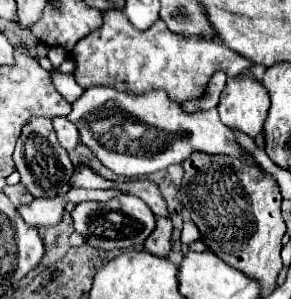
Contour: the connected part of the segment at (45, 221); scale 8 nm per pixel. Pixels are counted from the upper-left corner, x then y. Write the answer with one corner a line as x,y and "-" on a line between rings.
70,188
64,193
58,193
52,199
44,199
38,197
32,203
18,207
20,215
24,217
24,221
36,229
46,229
46,227
55,226
60,223
62,213
66,211
66,207
76,205
82,201
96,200
106,202
121,194
120,191
109,190
93,190
82,188

